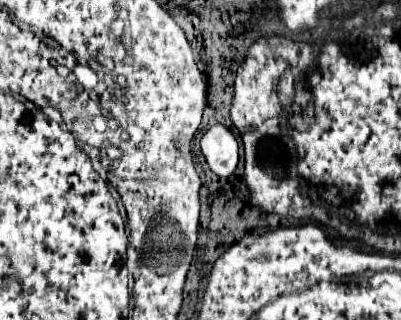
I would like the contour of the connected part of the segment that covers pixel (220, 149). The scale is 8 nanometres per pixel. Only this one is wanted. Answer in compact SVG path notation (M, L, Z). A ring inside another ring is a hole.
M214 124L200 138L200 150L216 176L228 178L238 166L238 142L234 134L222 126Z

